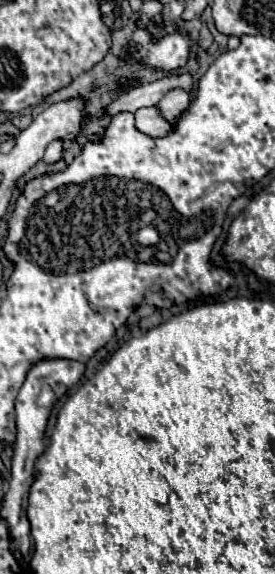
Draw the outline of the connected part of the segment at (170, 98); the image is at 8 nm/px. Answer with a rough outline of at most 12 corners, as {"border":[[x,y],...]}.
{"border":[[173,88],[161,104],[163,116],[173,124],[189,106],[187,90]]}

